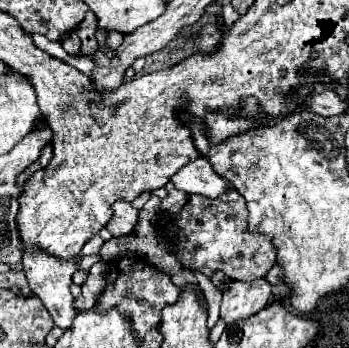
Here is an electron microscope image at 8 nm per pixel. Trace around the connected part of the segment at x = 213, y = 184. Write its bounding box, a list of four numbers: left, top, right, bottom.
[171,158,229,198]

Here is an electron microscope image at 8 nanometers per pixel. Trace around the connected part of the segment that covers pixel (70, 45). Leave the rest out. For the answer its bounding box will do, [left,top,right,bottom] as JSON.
[62,31,81,55]

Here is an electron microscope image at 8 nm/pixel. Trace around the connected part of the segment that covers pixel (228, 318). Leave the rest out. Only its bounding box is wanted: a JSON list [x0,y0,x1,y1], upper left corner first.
[221,278,271,324]

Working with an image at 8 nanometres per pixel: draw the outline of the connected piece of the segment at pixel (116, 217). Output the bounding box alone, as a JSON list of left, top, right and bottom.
[107,202,139,236]

